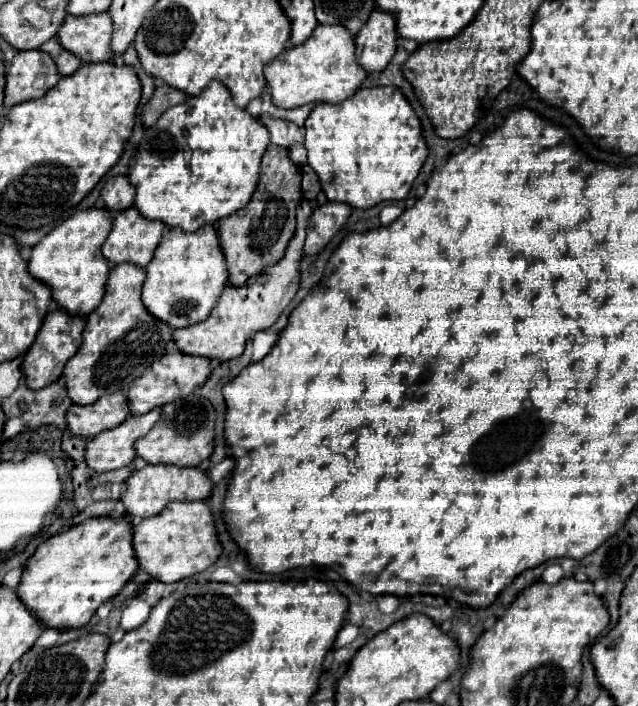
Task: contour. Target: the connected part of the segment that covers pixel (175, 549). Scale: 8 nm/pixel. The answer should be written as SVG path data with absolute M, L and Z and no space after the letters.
M205 500L195 502L173 502L151 518L133 522L133 548L139 560L139 568L161 582L177 582L191 578L209 566L223 554L219 542L213 512Z

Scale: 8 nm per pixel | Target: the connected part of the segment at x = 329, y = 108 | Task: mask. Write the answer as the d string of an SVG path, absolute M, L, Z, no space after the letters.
M393 86L361 88L341 104L321 102L305 120L305 130L307 164L317 172L323 192L331 202L345 202L355 208L371 208L385 200L403 200L411 192L411 186L429 154L421 120L413 112L405 94Z

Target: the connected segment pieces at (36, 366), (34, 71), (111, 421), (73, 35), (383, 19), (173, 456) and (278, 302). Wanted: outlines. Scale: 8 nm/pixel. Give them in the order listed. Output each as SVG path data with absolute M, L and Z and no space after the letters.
M57 308L53 312L49 312L45 316L45 322L33 342L33 346L29 348L29 352L23 356L23 372L27 376L27 386L29 388L43 388L55 380L61 378L63 374L63 366L65 362L79 350L81 342L83 342L83 332L85 332L85 318L67 314L65 310Z
M19 50L7 68L5 106L43 96L61 80L57 64L47 52Z
M115 392L105 394L91 406L77 406L67 410L67 424L75 436L81 438L95 438L99 432L119 426L125 418L129 418L129 400L127 394Z
M103 12L93 16L67 16L65 24L57 32L57 38L61 40L65 50L77 54L83 62L107 62L113 58L111 34L113 34L113 22L109 20L109 12Z
M375 8L355 38L359 64L367 72L381 72L397 50L397 38L397 20L389 12Z
M191 394L187 398L179 398L171 404L165 404L163 414L161 414L159 422L155 424L155 428L147 436L143 436L135 442L137 456L147 460L149 464L199 466L213 454L215 418L217 418L215 406L199 394Z
M303 208L297 210L297 232L295 232L281 264L275 264L273 268L265 268L265 272L261 272L261 276L253 276L253 280L249 280L249 284L243 284L241 288L227 286L207 320L197 322L187 328L173 330L173 340L177 342L177 346L183 354L209 356L211 360L239 358L245 350L247 340L255 332L267 330L277 322L281 312L289 306L289 302L295 298L295 294L299 290L299 280L301 280L299 262L303 258L305 228L307 228L307 220L309 220L311 212L313 210L303 210Z

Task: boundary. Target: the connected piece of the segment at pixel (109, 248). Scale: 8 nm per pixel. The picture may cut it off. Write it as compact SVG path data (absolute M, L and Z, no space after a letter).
M127 208L115 216L113 232L103 244L103 256L113 262L131 262L141 268L153 258L153 248L161 242L165 224L153 224L153 220L141 220L137 208Z

